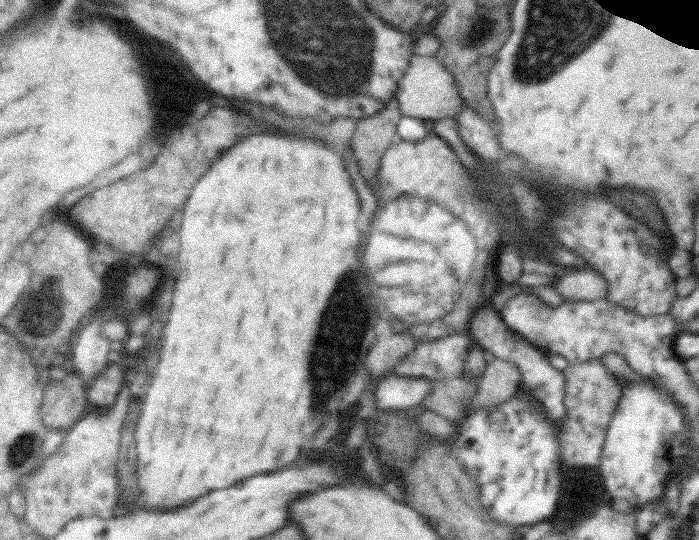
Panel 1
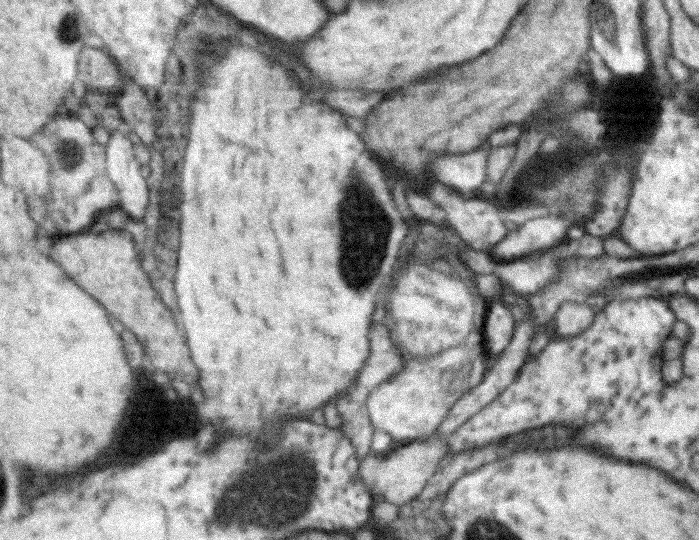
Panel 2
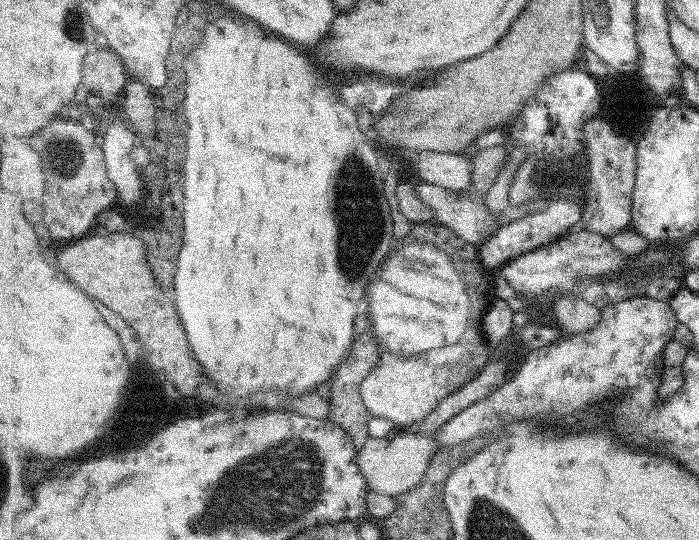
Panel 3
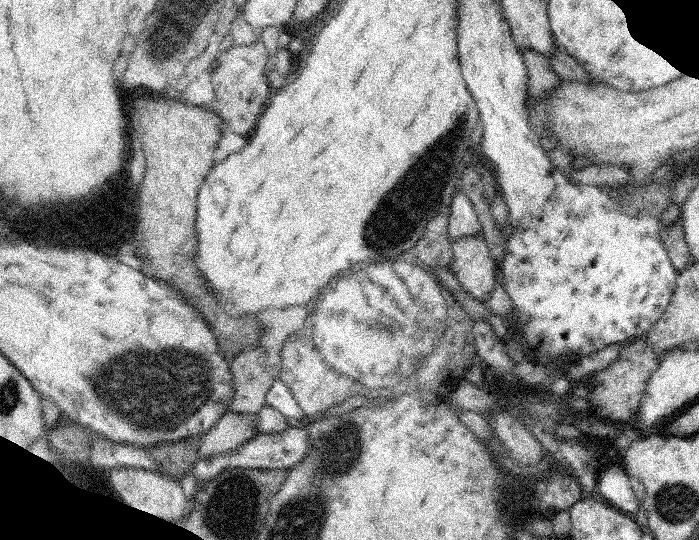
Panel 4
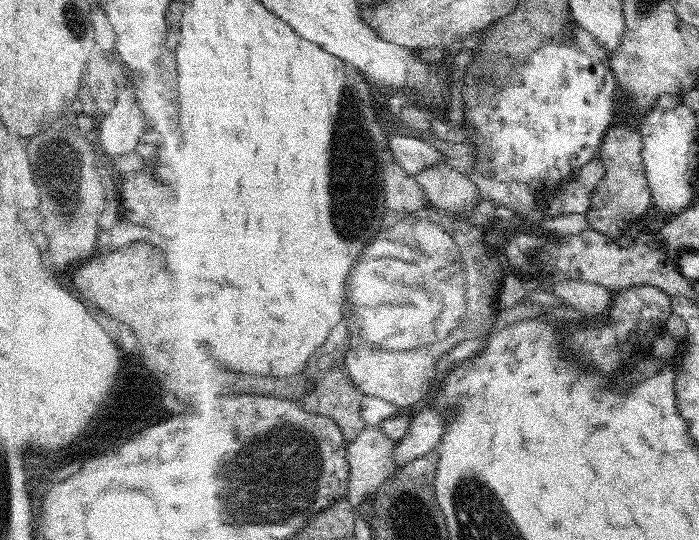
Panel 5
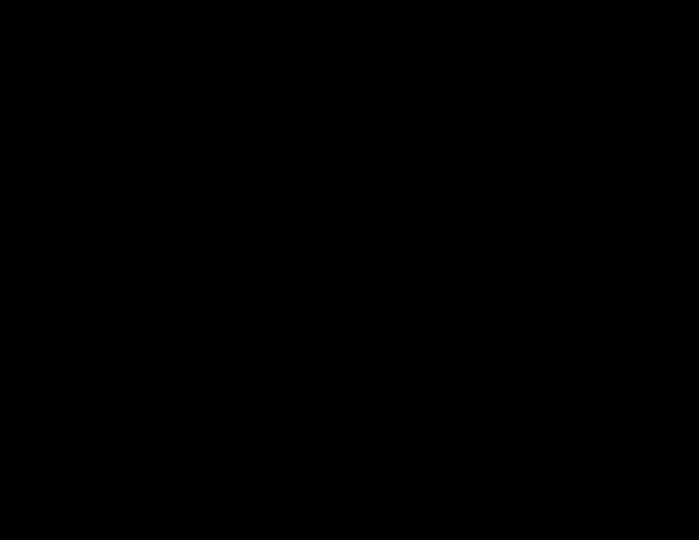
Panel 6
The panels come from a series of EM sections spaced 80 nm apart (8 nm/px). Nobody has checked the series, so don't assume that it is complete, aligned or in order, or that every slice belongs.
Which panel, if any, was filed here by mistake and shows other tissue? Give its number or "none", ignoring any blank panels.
none

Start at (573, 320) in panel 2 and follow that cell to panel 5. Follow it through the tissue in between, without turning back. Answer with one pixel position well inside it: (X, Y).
(591, 299)

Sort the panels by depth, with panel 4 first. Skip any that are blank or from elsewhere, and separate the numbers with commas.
4, 5, 1, 3, 2

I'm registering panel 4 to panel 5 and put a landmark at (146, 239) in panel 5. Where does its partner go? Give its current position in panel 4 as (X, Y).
(214, 111)

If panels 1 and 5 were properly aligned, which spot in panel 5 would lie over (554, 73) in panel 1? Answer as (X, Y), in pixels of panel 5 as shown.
(501, 503)

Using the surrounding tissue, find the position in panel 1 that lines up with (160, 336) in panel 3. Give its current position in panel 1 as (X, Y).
(180, 161)

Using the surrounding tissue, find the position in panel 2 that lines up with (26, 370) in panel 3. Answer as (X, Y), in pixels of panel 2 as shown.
(23, 373)

